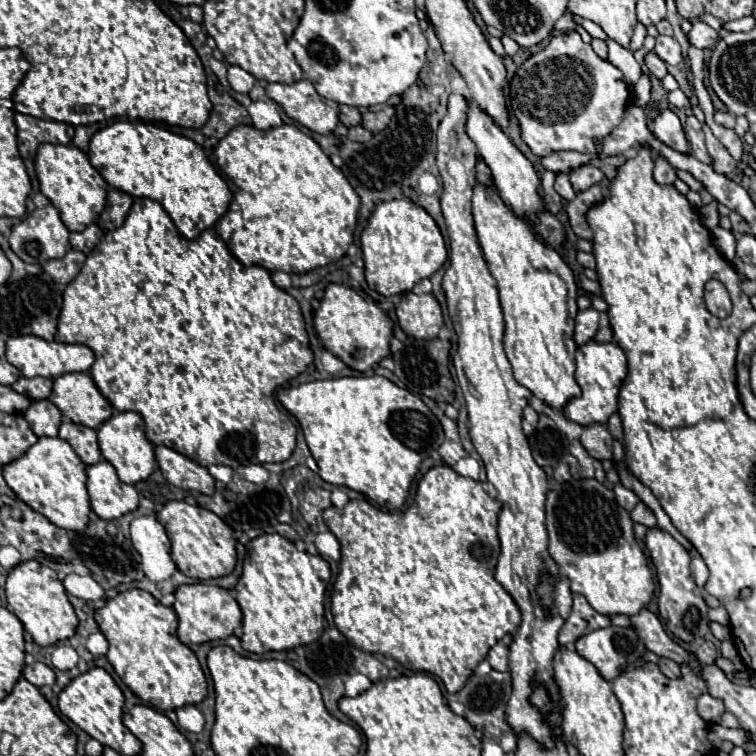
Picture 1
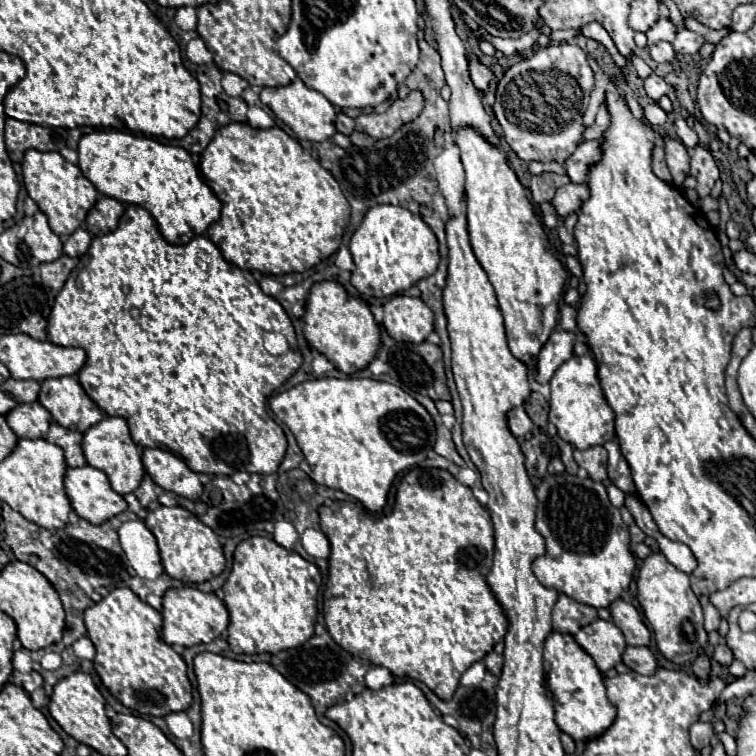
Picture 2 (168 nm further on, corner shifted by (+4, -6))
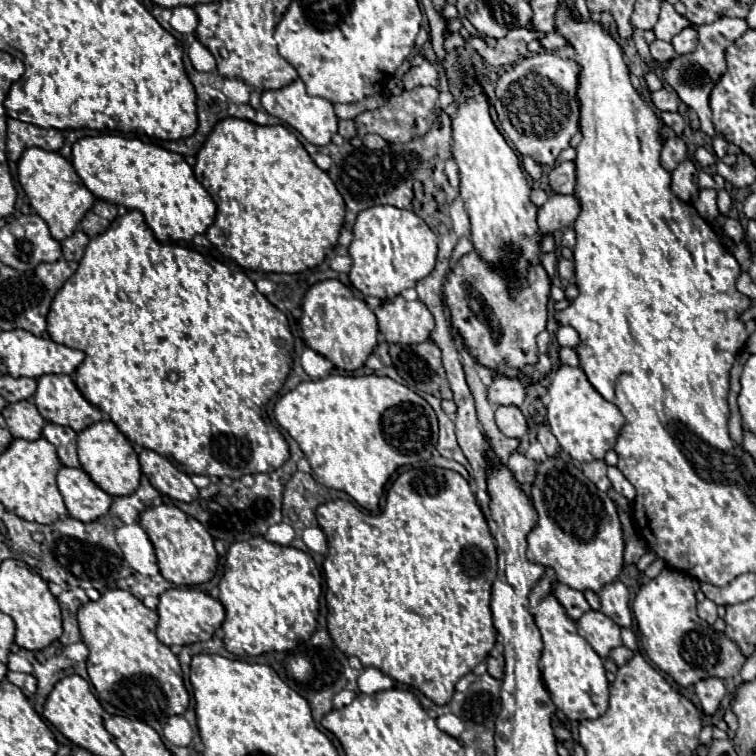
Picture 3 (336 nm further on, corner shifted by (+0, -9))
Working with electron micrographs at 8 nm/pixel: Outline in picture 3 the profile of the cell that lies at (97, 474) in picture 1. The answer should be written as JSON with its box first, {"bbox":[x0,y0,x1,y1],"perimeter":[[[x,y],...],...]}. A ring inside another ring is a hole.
{"bbox":[57,467,111,523],"perimeter":[[[61,467],[57,473],[57,487],[65,499],[67,513],[81,523],[91,523],[111,507],[111,497],[81,469]]]}

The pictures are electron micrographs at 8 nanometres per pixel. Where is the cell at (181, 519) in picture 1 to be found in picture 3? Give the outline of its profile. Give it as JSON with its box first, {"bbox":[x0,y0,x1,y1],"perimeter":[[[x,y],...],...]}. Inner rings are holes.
{"bbox":[139,505,217,585],"perimeter":[[[159,505],[145,509],[139,517],[139,525],[153,543],[157,565],[167,581],[175,585],[201,585],[215,575],[217,551],[213,547],[213,537],[197,519],[185,515],[175,505]]]}

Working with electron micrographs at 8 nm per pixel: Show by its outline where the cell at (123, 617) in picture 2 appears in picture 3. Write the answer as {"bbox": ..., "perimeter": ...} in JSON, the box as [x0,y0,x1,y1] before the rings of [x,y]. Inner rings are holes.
{"bbox":[77,589,189,733],"perimeter":[[[109,589],[97,601],[87,601],[77,611],[77,623],[81,631],[81,639],[89,649],[87,657],[87,673],[97,691],[97,695],[123,711],[127,717],[135,717],[145,721],[155,731],[161,733],[161,719],[169,715],[181,715],[189,705],[189,693],[183,685],[183,675],[177,657],[171,653],[167,645],[163,645],[157,635],[157,613],[147,609],[137,597],[123,589]]]}

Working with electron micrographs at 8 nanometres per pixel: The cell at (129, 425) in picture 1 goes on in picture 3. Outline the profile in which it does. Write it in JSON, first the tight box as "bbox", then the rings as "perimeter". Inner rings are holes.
{"bbox":[77,421,141,495],"perimeter":[[[99,421],[87,427],[77,435],[77,451],[79,451],[79,463],[81,469],[91,477],[91,481],[103,489],[107,495],[131,495],[139,487],[141,479],[141,467],[137,453],[133,451],[131,443],[125,439],[125,435],[115,427],[113,421]]]}

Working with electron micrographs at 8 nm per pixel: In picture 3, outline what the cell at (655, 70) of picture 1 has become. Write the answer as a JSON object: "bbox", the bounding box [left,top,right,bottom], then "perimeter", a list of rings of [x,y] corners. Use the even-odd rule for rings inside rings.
{"bbox":[653,89,679,113],"perimeter":[[[661,89],[661,91],[655,91],[653,93],[653,103],[659,111],[671,111],[671,113],[677,113],[677,107],[679,107],[679,97],[677,93],[671,93],[669,89]]]}

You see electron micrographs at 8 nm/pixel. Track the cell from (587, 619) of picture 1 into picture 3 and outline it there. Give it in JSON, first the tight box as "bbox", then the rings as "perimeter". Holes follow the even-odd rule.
{"bbox":[555,583,591,621],"perimeter":[[[557,583],[555,585],[555,595],[557,595],[559,603],[567,609],[567,615],[573,621],[579,621],[579,617],[591,609],[589,603],[587,603],[587,599],[583,597],[583,593],[577,591],[577,589],[571,589],[565,583]]]}

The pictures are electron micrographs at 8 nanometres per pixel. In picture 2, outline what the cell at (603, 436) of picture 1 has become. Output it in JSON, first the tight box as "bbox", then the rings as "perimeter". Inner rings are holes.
{"bbox":[573,446,607,482],"perimeter":[[[591,446],[587,450],[573,450],[575,462],[579,464],[579,468],[589,472],[589,478],[603,482],[607,480],[607,450],[603,446]]]}

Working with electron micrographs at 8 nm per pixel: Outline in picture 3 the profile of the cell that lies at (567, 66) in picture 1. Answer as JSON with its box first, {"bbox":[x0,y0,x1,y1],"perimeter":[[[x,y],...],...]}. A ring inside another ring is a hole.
{"bbox":[495,51,579,165],"perimeter":[[[549,51],[521,59],[511,71],[499,77],[495,87],[497,91],[495,109],[507,137],[513,141],[515,149],[521,155],[529,155],[541,165],[553,165],[559,153],[569,147],[571,137],[579,131],[579,103],[575,95],[577,83],[579,83],[579,65],[573,59],[549,53]]]}

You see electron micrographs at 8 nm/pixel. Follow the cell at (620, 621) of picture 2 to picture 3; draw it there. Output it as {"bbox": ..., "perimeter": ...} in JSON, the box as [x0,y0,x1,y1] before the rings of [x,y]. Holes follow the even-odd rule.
{"bbox":[597,581,631,627],"perimeter":[[[621,581],[607,583],[597,593],[601,601],[601,613],[611,617],[619,627],[631,627],[631,611],[629,611],[629,591]]]}

